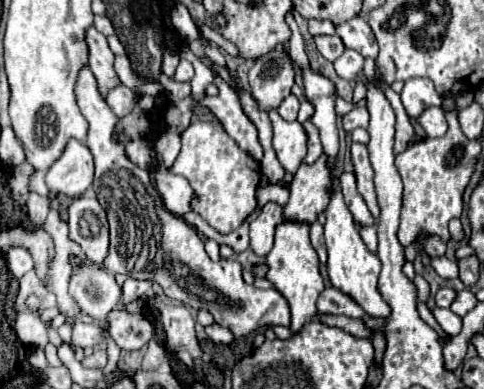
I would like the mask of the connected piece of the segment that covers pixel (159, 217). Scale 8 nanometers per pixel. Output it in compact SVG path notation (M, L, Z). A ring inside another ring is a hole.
M90 64L80 68L74 92L80 112L88 120L88 136L84 138L84 144L90 148L96 164L94 190L108 212L110 222L110 254L104 260L106 268L136 280L158 282L168 298L180 300L196 310L206 308L212 312L214 320L230 328L234 336L248 336L262 326L290 326L290 306L276 288L260 290L248 286L242 280L240 262L236 260L212 262L198 232L184 218L174 216L164 208L160 194L150 182L148 170L140 168L126 156L124 148L128 136L120 132L118 140L114 138L120 118L102 98Z

